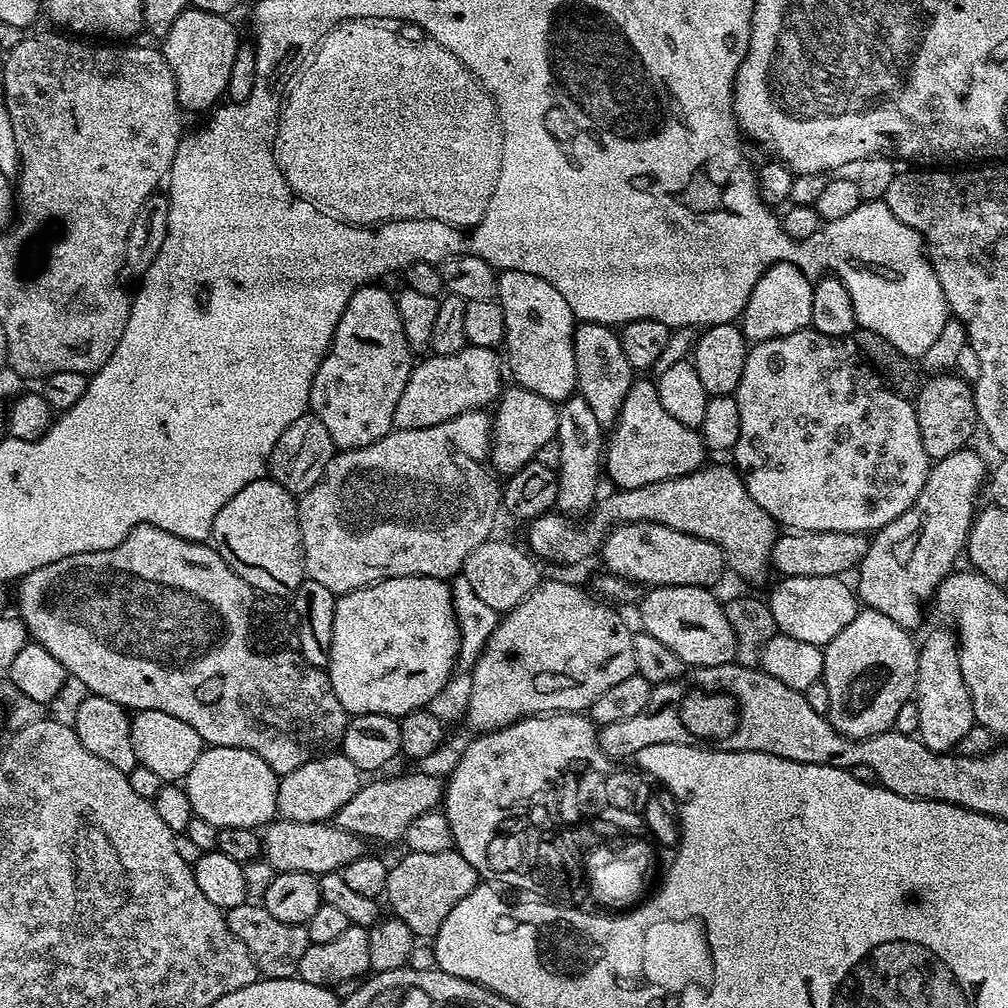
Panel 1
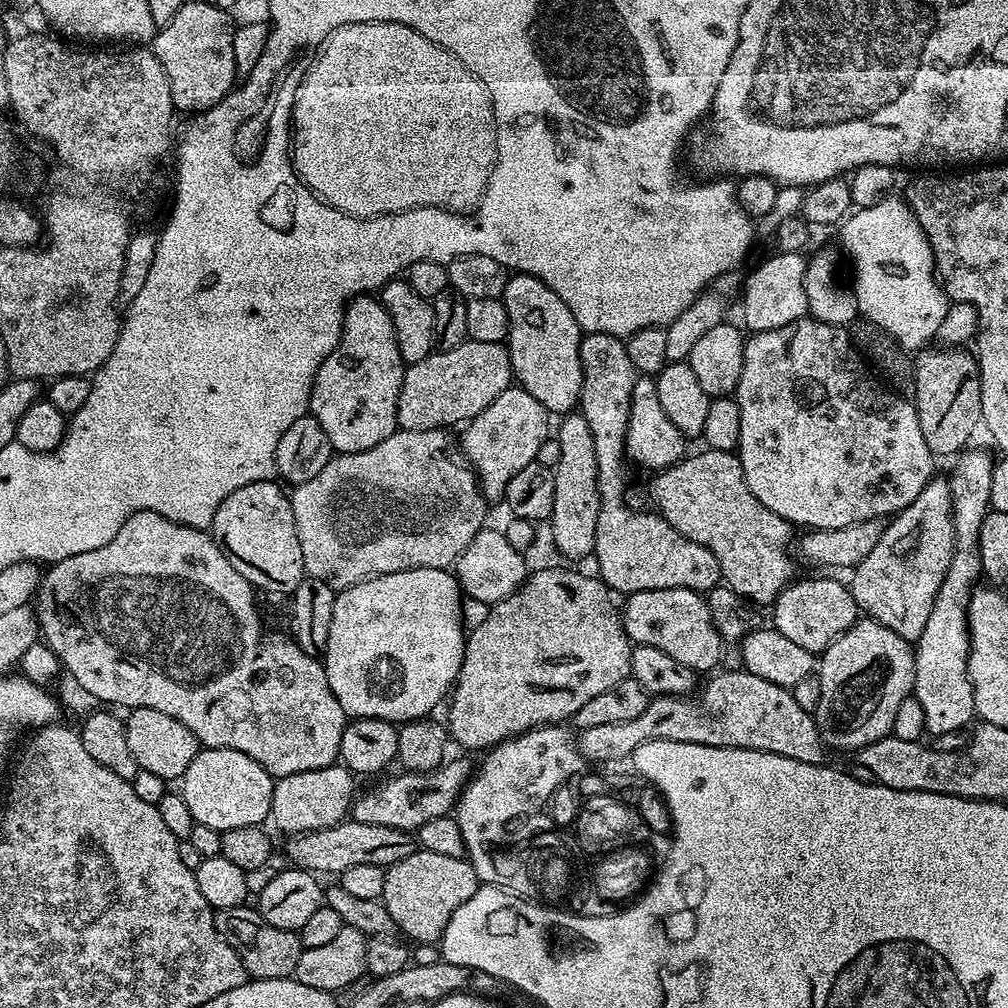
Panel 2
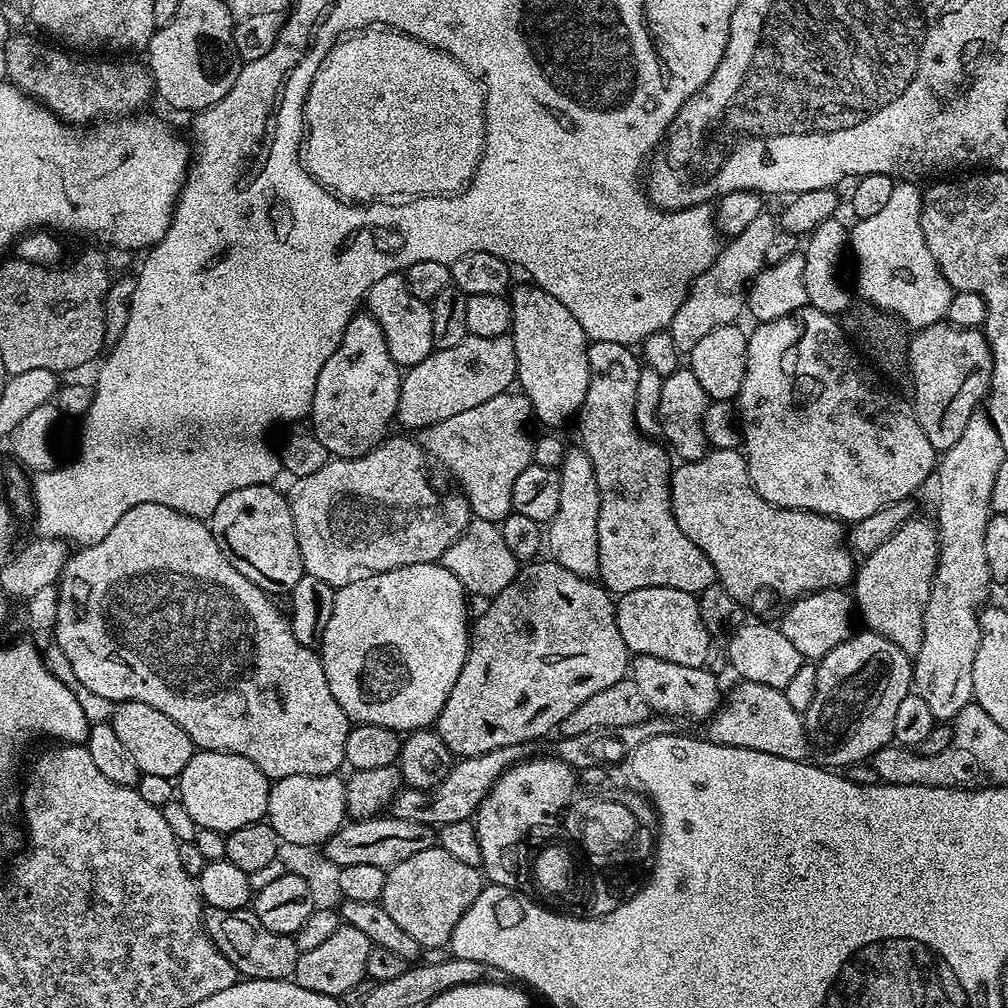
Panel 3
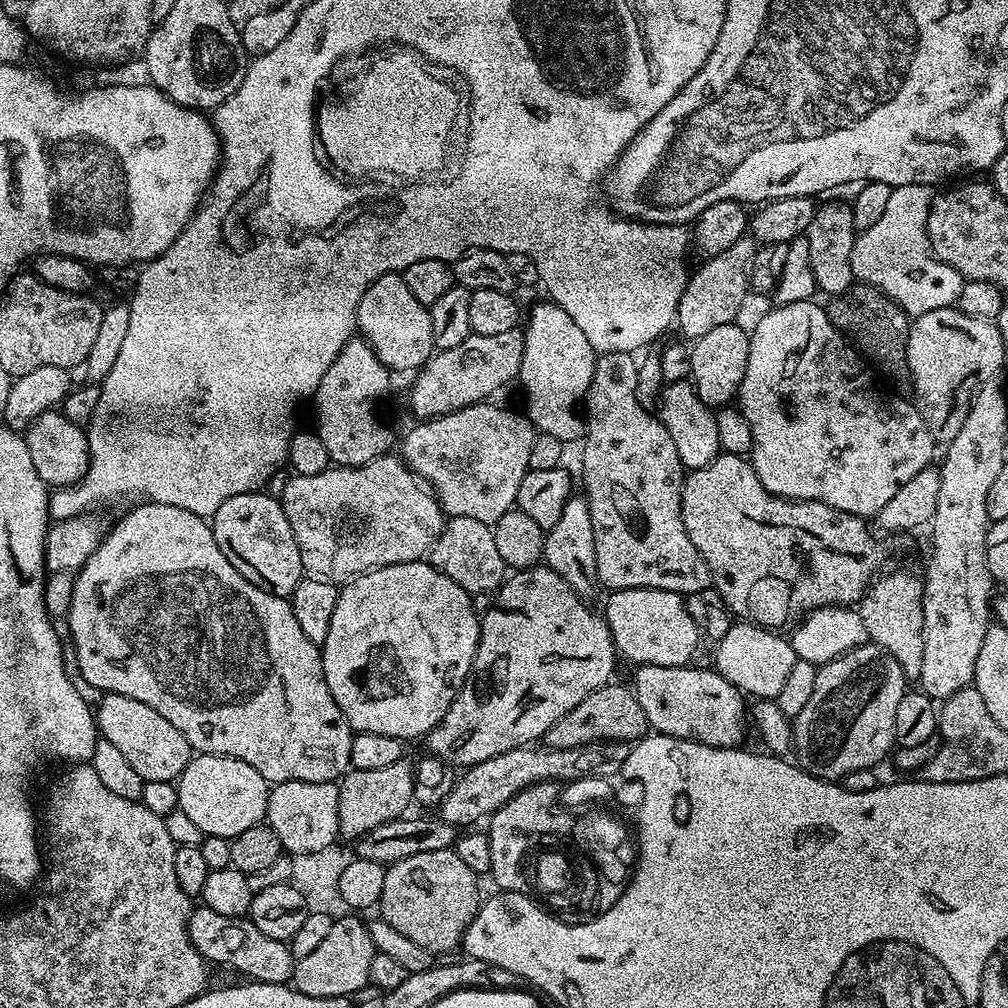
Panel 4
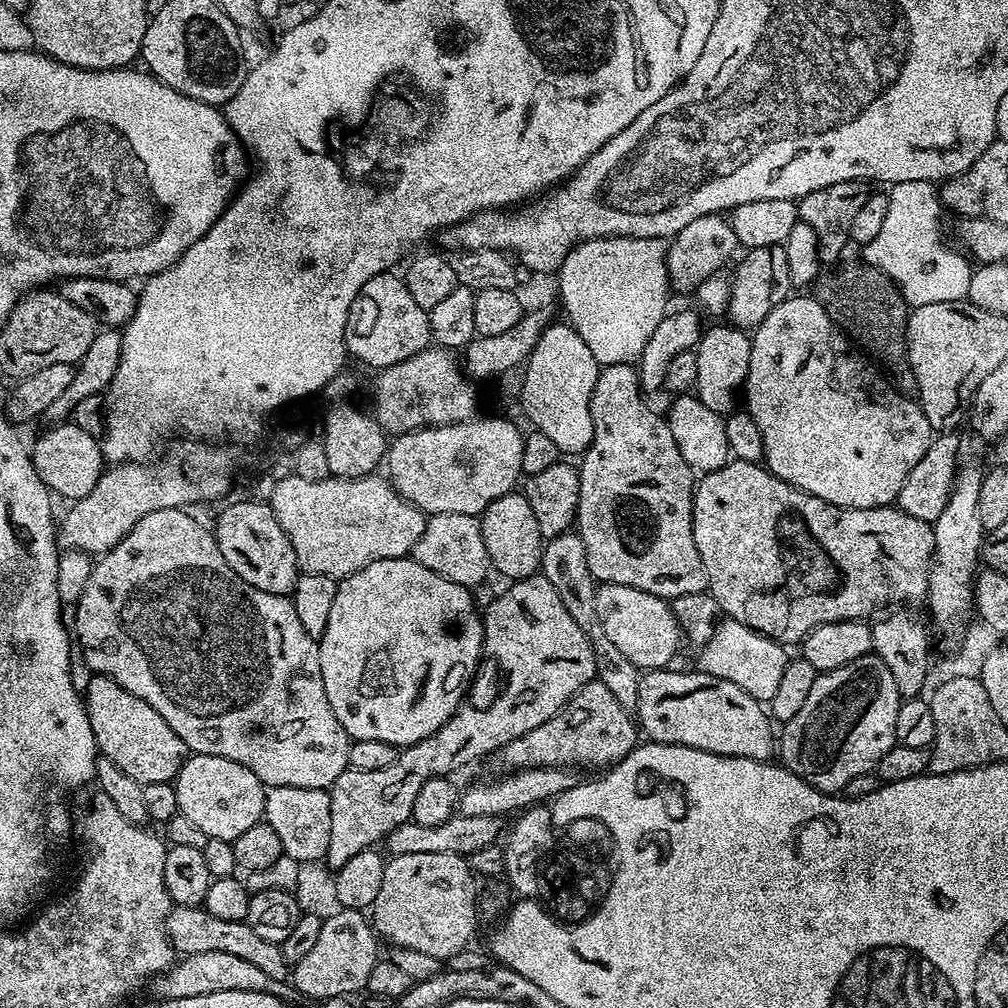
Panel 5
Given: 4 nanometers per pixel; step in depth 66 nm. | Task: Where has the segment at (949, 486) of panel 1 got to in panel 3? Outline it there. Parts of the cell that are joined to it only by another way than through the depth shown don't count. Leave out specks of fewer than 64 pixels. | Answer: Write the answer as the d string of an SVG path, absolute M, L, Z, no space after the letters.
M913 518L894 530L878 550L863 557L854 572L854 604L860 607L860 616L868 623L867 631L882 634L882 638L894 642L898 650L913 658L922 650L926 602L939 553L940 534L935 523Z

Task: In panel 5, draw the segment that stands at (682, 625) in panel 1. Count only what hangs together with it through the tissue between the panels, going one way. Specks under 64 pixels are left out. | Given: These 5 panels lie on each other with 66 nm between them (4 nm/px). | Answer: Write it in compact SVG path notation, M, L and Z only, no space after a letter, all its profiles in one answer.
M600 584L596 589L598 618L606 635L639 670L668 668L682 645L680 624L669 601L661 596L646 594L634 586Z

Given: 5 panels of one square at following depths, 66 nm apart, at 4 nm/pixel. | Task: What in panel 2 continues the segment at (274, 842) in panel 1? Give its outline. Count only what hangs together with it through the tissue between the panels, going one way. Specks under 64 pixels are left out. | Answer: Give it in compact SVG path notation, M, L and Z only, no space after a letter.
M345 818L329 828L293 835L289 840L292 840L288 844L288 856L292 859L289 861L313 874L339 874L350 870L350 866L378 866L386 870L391 864L402 862L402 858L418 848L413 833L394 830L390 826L370 826L351 818Z

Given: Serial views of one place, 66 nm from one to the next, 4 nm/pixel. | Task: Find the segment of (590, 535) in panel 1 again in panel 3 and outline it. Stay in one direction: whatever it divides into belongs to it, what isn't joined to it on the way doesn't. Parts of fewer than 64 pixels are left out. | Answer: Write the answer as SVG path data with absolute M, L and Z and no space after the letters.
M717 448L709 450L705 456L697 460L686 460L677 463L672 470L670 494L672 495L672 513L678 522L678 530L682 530L682 534L686 534L686 538L690 538L690 542L694 542L694 546L698 546L698 550L702 550L702 554L706 554L706 558L710 558L710 566L714 566L718 583L727 590L730 598L736 600L737 605L741 609L753 608L754 611L760 612L763 608L771 606L772 599L791 602L805 596L807 592L822 592L825 588L840 588L841 586L848 586L853 583L854 560L852 564L852 559L854 559L854 556L846 547L845 525L832 516L823 516L817 512L803 512L797 508L775 508L770 502L763 500L754 490L752 479L748 473L748 461L744 459L743 451L735 448L730 450Z

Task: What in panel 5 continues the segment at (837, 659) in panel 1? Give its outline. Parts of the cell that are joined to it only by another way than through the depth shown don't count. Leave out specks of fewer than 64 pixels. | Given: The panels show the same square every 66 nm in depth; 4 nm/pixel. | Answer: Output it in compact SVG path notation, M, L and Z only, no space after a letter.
M878 655L856 656L854 662L846 662L829 672L821 672L817 675L802 710L798 710L794 718L783 721L784 733L781 731L778 736L778 756L781 756L779 759L783 767L798 774L802 782L814 786L819 792L843 793L845 791L843 788L851 780L856 780L867 772L875 773L879 760L897 745L894 722L898 722L901 703L902 697L894 677L890 675L886 662L882 662Z

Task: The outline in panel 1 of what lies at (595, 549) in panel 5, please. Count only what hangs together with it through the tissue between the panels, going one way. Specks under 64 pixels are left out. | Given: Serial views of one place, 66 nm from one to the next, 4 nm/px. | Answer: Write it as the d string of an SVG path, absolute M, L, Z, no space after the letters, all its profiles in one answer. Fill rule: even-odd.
M577 323L574 342L574 366L578 394L586 400L598 422L603 426L615 425L620 407L626 402L626 394L634 379L634 370L626 362L622 342L615 327L606 324ZM645 520L616 525L604 539L603 556L607 571L641 586L712 588L726 573L724 552L714 542Z

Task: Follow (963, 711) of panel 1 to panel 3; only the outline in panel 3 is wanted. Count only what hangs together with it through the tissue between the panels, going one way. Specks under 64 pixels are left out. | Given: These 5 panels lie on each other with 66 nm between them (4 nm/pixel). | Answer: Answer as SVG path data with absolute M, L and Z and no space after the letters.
M977 410L970 417L958 442L942 452L934 472L934 484L936 480L936 488L940 491L934 515L934 523L940 534L940 553L936 559L930 598L926 602L922 650L918 650L914 658L912 679L915 695L921 696L926 706L930 706L930 714L934 714L937 722L955 720L959 712L974 700L974 654L978 654L980 641L980 613L989 603L988 591L994 587L990 565L986 563L986 522L993 515L990 489L994 486L998 466L1002 466L1005 459L1006 450L1002 446L1002 438L998 438L998 430L992 425L991 417Z

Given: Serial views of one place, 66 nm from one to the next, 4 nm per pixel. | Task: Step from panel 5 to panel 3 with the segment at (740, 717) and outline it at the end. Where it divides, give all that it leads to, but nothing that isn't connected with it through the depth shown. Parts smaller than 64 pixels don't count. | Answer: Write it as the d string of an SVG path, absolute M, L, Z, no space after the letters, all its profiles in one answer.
M633 655L630 660L630 678L638 686L642 698L646 698L649 709L664 718L681 716L684 720L701 720L704 722L716 713L716 709L722 703L722 688L720 692L719 682L708 671L707 667L678 666L678 662L666 662L666 658Z

